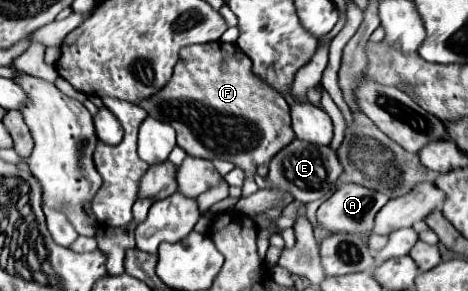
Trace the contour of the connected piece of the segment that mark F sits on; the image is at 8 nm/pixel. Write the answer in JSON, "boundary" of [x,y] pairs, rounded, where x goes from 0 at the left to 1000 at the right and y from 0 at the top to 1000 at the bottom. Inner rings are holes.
{"boundary":[[[455,141],[438,155],[391,162],[365,278],[340,320],[297,347],[297,361],[318,402],[348,416],[378,450],[378,498],[395,512],[400,533],[429,546],[481,546],[515,574],[524,588],[519,670],[536,670],[553,649],[545,629],[549,574],[575,560],[605,505],[613,505],[613,491],[630,478],[613,347],[583,299],[562,285],[562,271],[545,265],[536,203],[502,148]]]}

